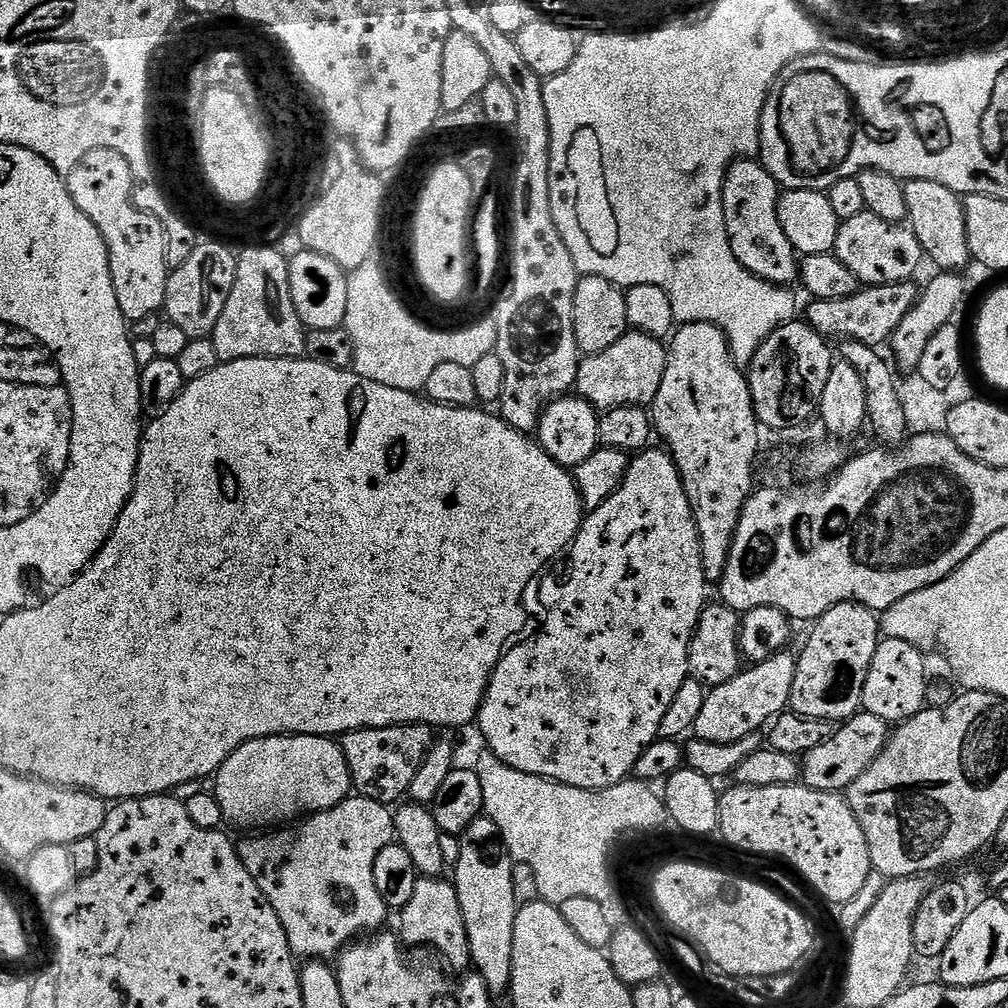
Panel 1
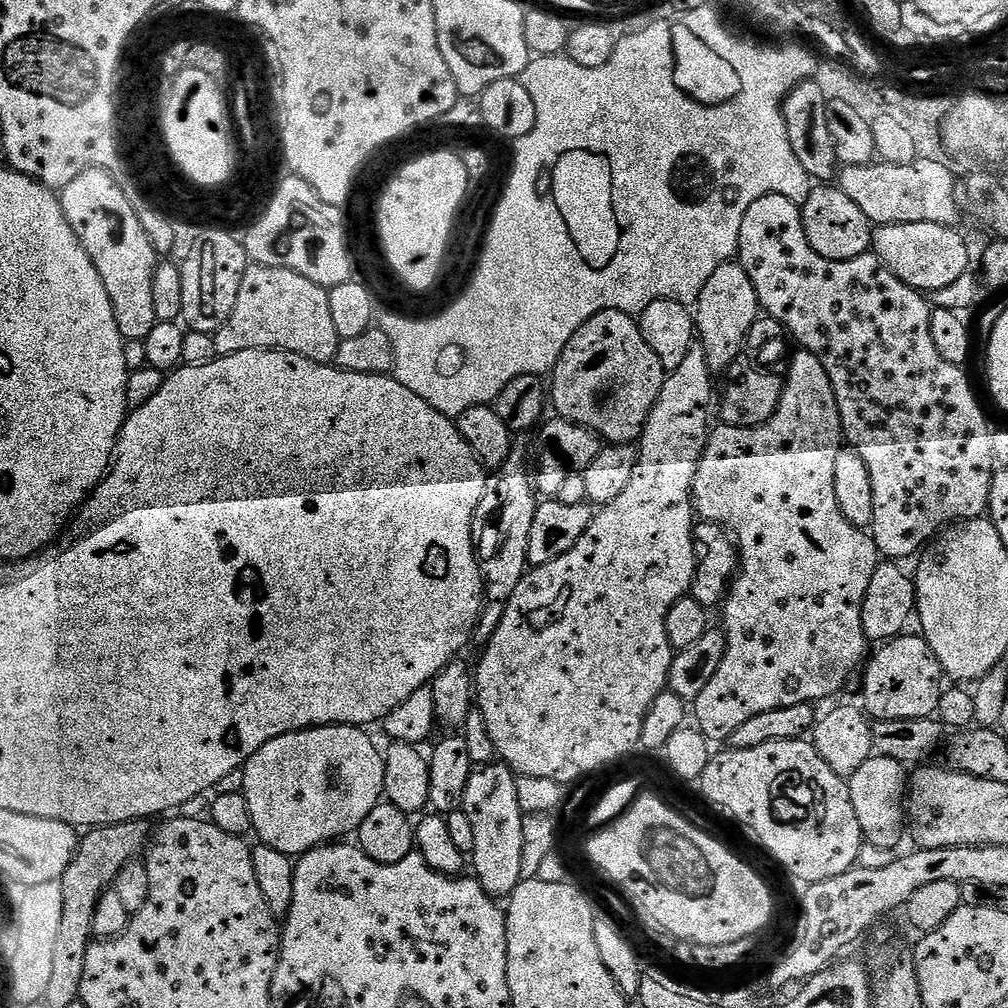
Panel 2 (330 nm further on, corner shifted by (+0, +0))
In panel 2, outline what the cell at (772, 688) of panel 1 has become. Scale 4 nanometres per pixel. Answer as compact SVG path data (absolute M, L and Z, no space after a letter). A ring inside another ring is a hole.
M796 350L792 361L788 364L788 372L784 376L784 393L778 410L769 418L768 423L759 424L756 428L730 428L716 426L711 429L708 444L700 459L696 477L692 483L692 506L697 517L709 524L718 524L734 537L738 549L738 571L732 577L728 594L724 598L724 624L722 628L726 638L726 654L722 658L722 666L710 678L706 690L698 694L694 702L694 724L708 741L727 742L730 734L738 730L738 726L746 726L750 718L757 714L766 714L766 710L778 710L795 704L812 704L816 700L824 700L832 696L858 669L865 663L870 642L862 630L862 602L866 598L866 590L870 590L870 578L874 578L874 570L882 562L882 557L871 535L863 528L855 528L842 514L838 506L838 498L834 494L834 466L838 463L838 454L842 450L842 429L840 415L834 398L834 386L830 382L830 374L822 370L822 362L814 358L814 354Z

